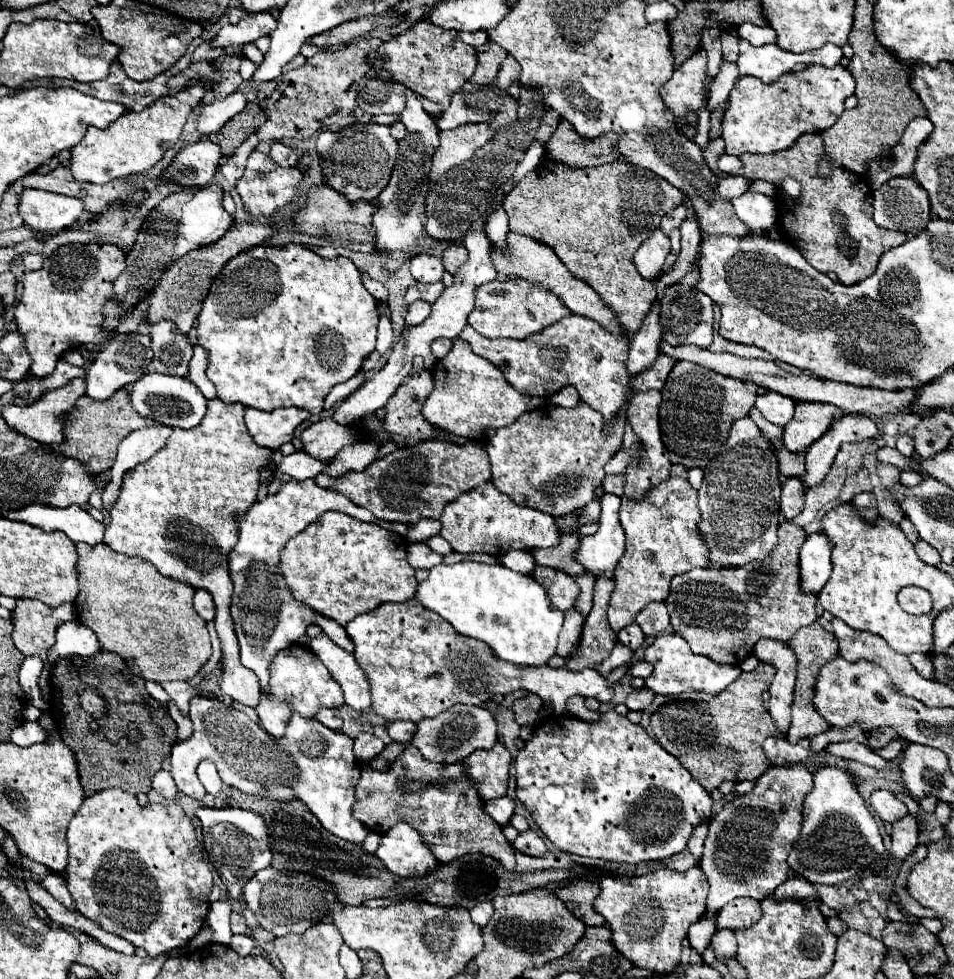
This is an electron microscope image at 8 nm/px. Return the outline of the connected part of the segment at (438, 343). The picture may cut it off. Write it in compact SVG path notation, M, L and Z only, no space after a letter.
M435 339L431 343L431 351L435 355L435 359L443 359L443 355L451 349L451 341L449 339Z

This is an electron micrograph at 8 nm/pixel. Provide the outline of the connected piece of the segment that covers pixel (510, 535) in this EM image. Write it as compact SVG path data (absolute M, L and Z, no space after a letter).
M491 481L451 501L445 507L439 521L441 521L441 537L447 539L453 551L459 553L501 555L509 549L529 551L539 547L555 547L555 543L559 543L561 537L551 515L513 503L513 499L497 491Z

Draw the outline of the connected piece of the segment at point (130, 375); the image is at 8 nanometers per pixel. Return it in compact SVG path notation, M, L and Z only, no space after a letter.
M115 333L109 339L109 345L97 353L95 361L89 365L87 369L87 395L93 399L109 399L115 391L119 391L121 387L135 383L137 379L141 379L151 363L153 351L151 351L151 339L149 335L141 335L141 333Z

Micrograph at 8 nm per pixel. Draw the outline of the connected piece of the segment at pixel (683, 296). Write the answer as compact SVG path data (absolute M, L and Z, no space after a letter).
M675 283L665 289L661 295L661 311L659 311L659 323L663 331L663 341L671 345L683 345L693 343L697 347L707 349L713 341L713 301L705 293L697 291L691 285Z

